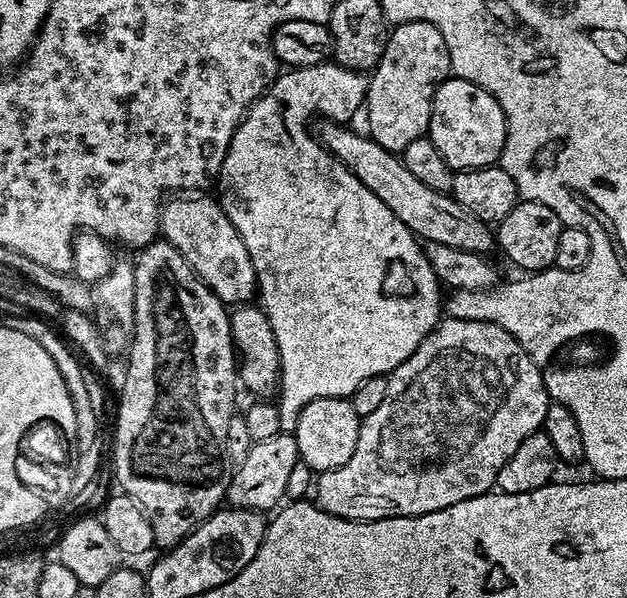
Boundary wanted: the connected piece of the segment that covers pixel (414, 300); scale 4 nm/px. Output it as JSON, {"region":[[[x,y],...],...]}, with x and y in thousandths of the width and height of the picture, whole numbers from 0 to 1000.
{"region":[[[530,100],[514,102],[509,109],[483,112],[482,115],[463,114],[455,124],[418,159],[411,169],[405,167],[392,182],[384,204],[378,207],[378,216],[372,222],[372,231],[365,241],[362,259],[356,266],[352,289],[343,304],[344,321],[352,321],[349,341],[368,366],[375,386],[388,400],[394,420],[400,426],[400,440],[407,446],[410,462],[410,482],[413,485],[413,503],[419,512],[429,538],[435,548],[435,559],[445,580],[448,595],[448,627],[445,632],[445,682],[448,686],[448,714],[455,721],[467,721],[474,716],[474,696],[496,674],[510,664],[561,664],[566,647],[579,640],[579,634],[593,630],[612,630],[625,624],[636,607],[643,607],[675,574],[678,562],[697,545],[699,537],[707,530],[707,478],[697,468],[694,453],[689,452],[687,440],[681,440],[673,405],[660,396],[657,386],[651,383],[617,346],[617,339],[608,338],[603,329],[592,326],[579,306],[558,286],[550,274],[517,242],[504,227],[493,224],[493,216],[486,207],[493,202],[493,194],[507,182],[518,194],[518,199],[530,199],[537,206],[557,206],[563,194],[571,194],[573,184],[581,177],[582,161],[589,151],[589,129],[581,120],[568,115],[549,115],[547,110],[533,105]]]}

